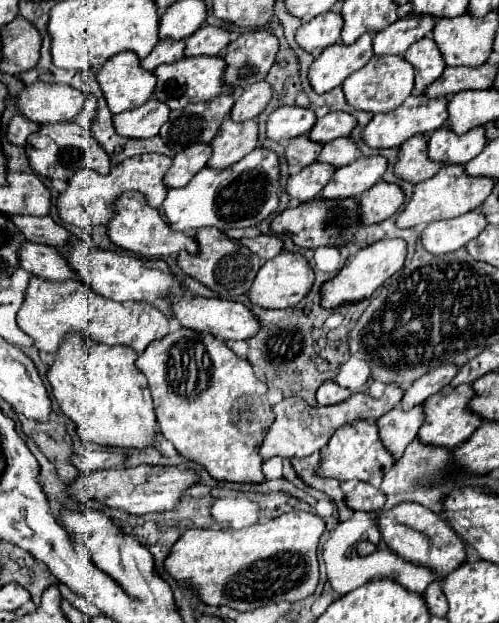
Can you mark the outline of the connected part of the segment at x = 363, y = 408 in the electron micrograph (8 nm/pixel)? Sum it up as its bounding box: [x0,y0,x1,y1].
[259,384,403,458]

